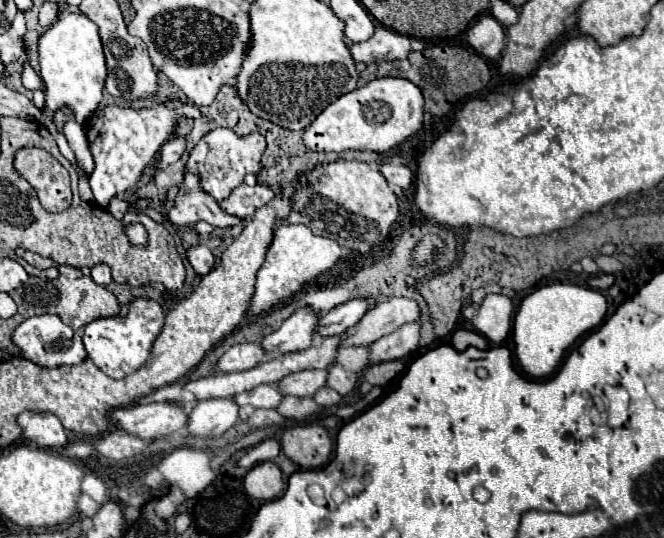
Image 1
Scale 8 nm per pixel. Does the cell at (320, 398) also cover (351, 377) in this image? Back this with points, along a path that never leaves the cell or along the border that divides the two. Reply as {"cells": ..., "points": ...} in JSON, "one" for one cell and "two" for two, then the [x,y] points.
{"cells":"two","points":[[326,385],[330,386],[331,388],[333,388],[333,390],[336,390],[338,393],[341,393],[341,396],[344,396],[346,399]]}

